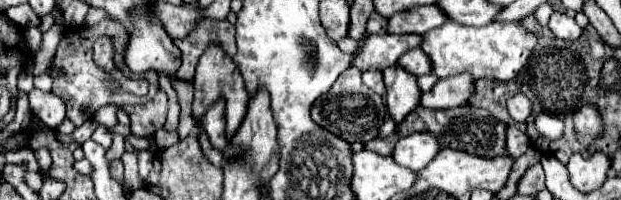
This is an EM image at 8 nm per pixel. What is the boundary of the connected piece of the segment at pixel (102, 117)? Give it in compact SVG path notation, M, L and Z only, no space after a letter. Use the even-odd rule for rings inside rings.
M103 105L101 109L97 109L97 111L95 111L93 119L95 119L97 123L101 123L101 125L113 127L113 125L117 123L117 111L119 111L119 107L117 107L117 105Z

